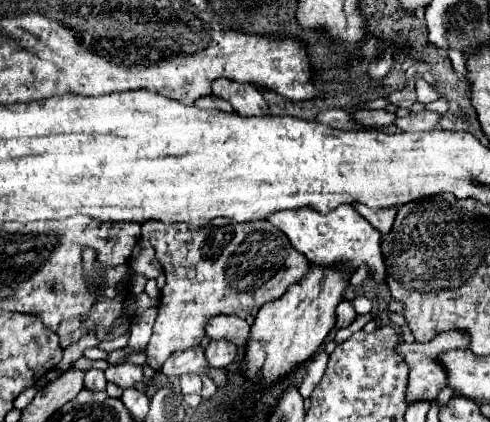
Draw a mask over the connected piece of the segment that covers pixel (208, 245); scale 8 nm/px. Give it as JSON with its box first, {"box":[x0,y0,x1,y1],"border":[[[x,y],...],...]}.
{"box":[142,218,310,372],"border":[[[226,218],[212,220],[204,226],[190,226],[190,224],[162,224],[162,222],[144,222],[142,224],[142,238],[150,240],[156,250],[156,258],[164,268],[166,286],[160,294],[160,310],[154,324],[154,334],[146,348],[146,364],[152,366],[156,372],[162,370],[164,362],[178,350],[186,350],[198,346],[204,338],[204,326],[212,316],[218,314],[232,314],[232,316],[256,316],[256,312],[270,300],[278,300],[292,284],[298,284],[308,268],[310,262],[292,248],[288,238],[274,228],[268,220],[260,222],[232,222]]]}

